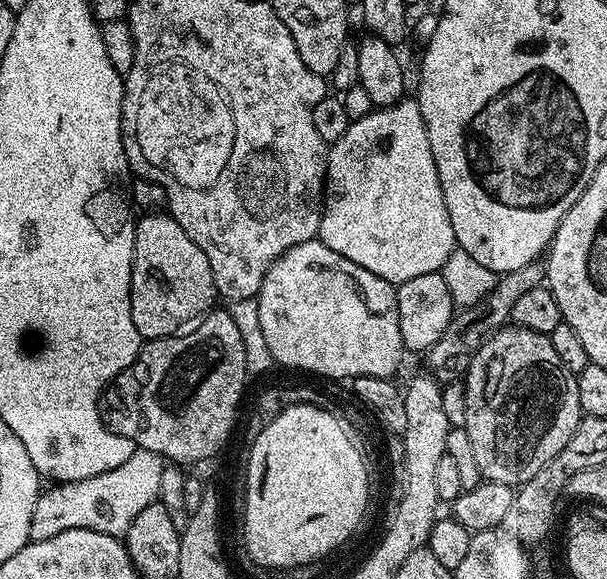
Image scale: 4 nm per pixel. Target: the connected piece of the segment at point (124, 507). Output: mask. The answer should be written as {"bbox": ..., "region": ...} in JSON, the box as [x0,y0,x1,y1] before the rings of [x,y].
{"bbox":[29,449,165,542],"region":[[[136,449],[117,469],[109,469],[109,473],[97,473],[97,477],[89,477],[72,483],[55,483],[42,492],[33,505],[33,521],[29,521],[30,542],[49,541],[49,537],[57,537],[65,529],[93,529],[97,533],[126,536],[129,525],[133,525],[133,517],[145,509],[145,505],[156,502],[161,489],[161,473],[165,461],[152,451]]]}

